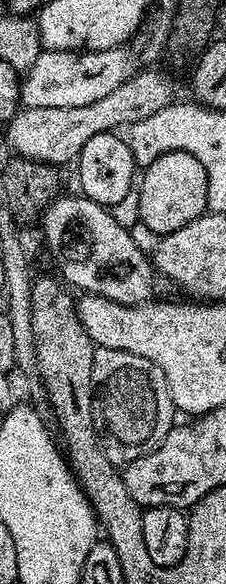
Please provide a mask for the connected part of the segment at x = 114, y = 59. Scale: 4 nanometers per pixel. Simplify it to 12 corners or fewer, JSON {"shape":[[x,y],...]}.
{"shape":[[130,46],[48,51],[22,76],[24,108],[109,97],[137,70]]}

